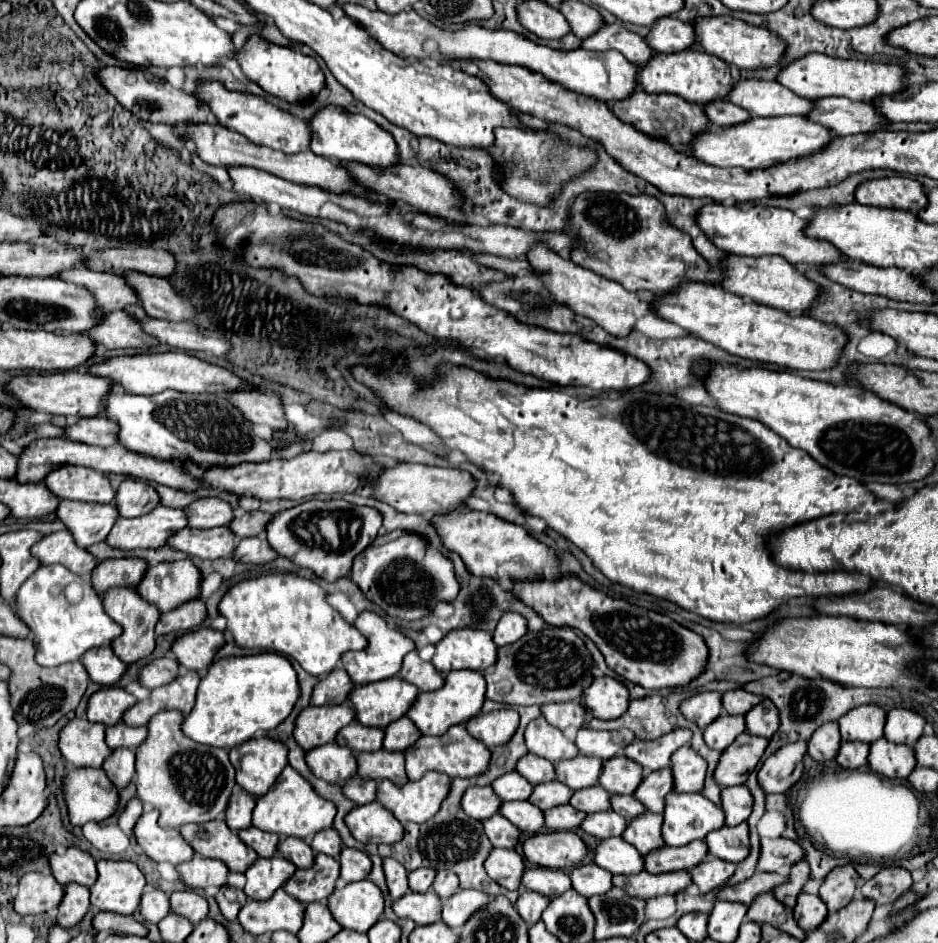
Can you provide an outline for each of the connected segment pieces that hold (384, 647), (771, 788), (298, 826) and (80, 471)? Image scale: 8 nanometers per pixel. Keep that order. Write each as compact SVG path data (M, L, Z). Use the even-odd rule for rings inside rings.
M372 611L360 613L354 627L368 639L368 645L370 645L364 651L350 651L350 653L346 653L342 657L342 667L348 671L348 675L354 679L356 685L368 685L368 683L390 679L390 677L398 675L398 671L402 669L404 655L416 649L416 645L414 645L414 641L410 637L402 635L396 629L390 629L388 623L380 615L376 615Z
M806 741L788 743L780 747L772 757L768 757L758 773L758 781L766 793L786 793L794 787L804 773L804 755L806 755ZM798 765L798 775L796 775Z
M290 765L282 771L282 775L278 777L276 785L258 799L254 813L252 813L252 825L268 831L268 833L278 833L282 837L300 837L300 839L312 839L318 831L322 829L330 829L332 821L336 815L336 807L332 801L322 799L320 795L316 795L316 791L310 787L310 783L306 779L302 779L302 775L298 775L298 771L294 771Z
M58 467L44 479L44 483L60 499L70 501L112 503L116 497L110 479L104 473L88 467Z

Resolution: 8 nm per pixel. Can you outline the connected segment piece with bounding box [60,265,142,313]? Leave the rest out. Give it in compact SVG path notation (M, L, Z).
M82 265L82 267L74 267L70 271L60 273L60 279L76 283L76 285L84 285L86 289L90 289L96 297L96 303L108 313L116 309L126 309L128 305L142 307L142 301L138 299L136 291L120 275L90 271L88 267Z

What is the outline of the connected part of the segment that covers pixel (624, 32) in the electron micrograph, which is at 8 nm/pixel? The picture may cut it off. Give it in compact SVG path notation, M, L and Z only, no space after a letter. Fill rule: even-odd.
M604 25L596 35L584 39L582 47L590 51L620 51L638 67L644 67L656 53L640 35L628 31L624 25Z

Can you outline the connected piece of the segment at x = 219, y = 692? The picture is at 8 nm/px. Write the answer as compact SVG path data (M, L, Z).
M278 653L226 657L212 663L202 677L196 705L186 715L182 731L196 743L232 749L250 741L256 731L278 727L292 713L298 697L298 675L286 657Z

